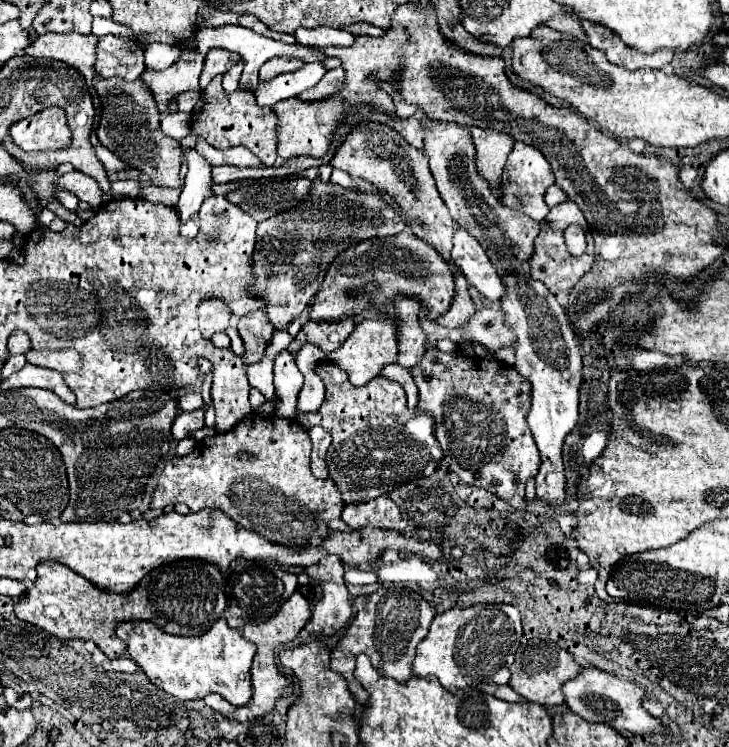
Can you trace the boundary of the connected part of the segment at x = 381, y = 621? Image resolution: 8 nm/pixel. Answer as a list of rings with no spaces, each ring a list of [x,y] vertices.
[[[380,588],[368,596],[358,596],[354,604],[358,610],[356,618],[346,630],[346,634],[340,638],[338,646],[330,652],[330,668],[346,678],[354,700],[360,706],[366,706],[368,692],[354,678],[356,656],[364,652],[380,674],[394,678],[398,682],[406,682],[412,676],[412,660],[414,660],[416,644],[428,634],[434,612],[428,606],[428,602],[418,592],[412,592],[412,590]]]

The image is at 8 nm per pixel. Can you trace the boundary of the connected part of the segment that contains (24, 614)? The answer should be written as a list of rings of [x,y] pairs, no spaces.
[[[182,560],[152,570],[128,594],[110,594],[78,576],[74,570],[58,562],[38,564],[38,580],[26,598],[14,606],[14,614],[56,638],[92,640],[108,656],[118,658],[126,652],[126,644],[116,636],[116,626],[130,620],[148,620],[168,634],[200,636],[212,628],[226,608],[222,592],[222,572],[200,560]]]

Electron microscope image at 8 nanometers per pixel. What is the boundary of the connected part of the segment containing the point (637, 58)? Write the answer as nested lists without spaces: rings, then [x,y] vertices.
[[[582,22],[582,28],[588,34],[590,46],[602,50],[606,58],[612,64],[624,66],[628,70],[638,70],[638,68],[662,68],[664,64],[670,64],[674,58],[672,50],[658,50],[654,54],[642,54],[630,46],[626,46],[618,34],[610,32],[602,24],[594,22]]]

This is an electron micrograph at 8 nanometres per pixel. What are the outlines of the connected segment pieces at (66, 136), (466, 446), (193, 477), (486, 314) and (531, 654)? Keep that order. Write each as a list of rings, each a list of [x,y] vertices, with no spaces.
[[[50,106],[10,128],[14,144],[26,152],[66,150],[72,144],[72,130],[66,122],[66,110]]]
[[[428,346],[422,362],[412,368],[412,374],[420,390],[418,410],[430,412],[434,416],[436,440],[440,442],[444,460],[448,462],[452,472],[456,472],[466,484],[496,494],[500,500],[512,504],[512,508],[516,510],[526,508],[524,486],[538,474],[538,468],[542,464],[540,452],[526,424],[526,414],[530,408],[530,382],[504,362],[484,362],[468,358],[460,352],[444,354],[436,346]]]
[[[252,412],[230,432],[196,442],[188,456],[170,458],[158,478],[150,508],[178,502],[184,502],[192,512],[220,508],[236,524],[272,542],[292,546],[310,542],[316,546],[330,528],[346,530],[348,526],[340,518],[344,506],[334,482],[318,480],[310,472],[310,448],[308,430],[296,420]]]
[[[498,306],[478,310],[470,318],[470,324],[466,324],[464,334],[466,334],[466,342],[470,342],[472,346],[482,344],[490,352],[498,352],[500,348],[508,348],[508,346],[518,344],[514,330],[506,328],[502,310]]]
[[[534,638],[526,646],[518,648],[510,672],[510,686],[528,702],[536,702],[540,706],[562,706],[562,684],[566,684],[566,680],[572,680],[572,676],[578,676],[578,672],[582,672],[582,666],[574,660],[574,656],[568,650],[562,650],[558,644]]]

